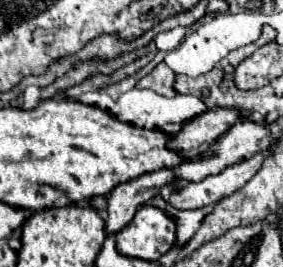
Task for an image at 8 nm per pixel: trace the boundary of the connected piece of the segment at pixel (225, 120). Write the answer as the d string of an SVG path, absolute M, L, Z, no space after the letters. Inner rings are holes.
M209 109L173 135L169 147L187 155L199 155L207 149L207 145L211 145L211 141L219 141L219 137L223 137L223 133L227 133L227 129L241 119L243 113L239 109Z

